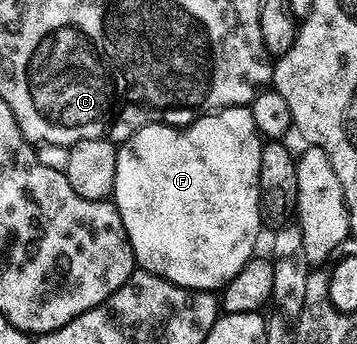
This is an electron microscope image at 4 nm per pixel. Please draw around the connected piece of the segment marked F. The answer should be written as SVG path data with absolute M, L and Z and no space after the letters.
M232 106L226 110L216 110L213 114L203 114L187 126L162 126L156 122L150 126L139 128L132 136L117 146L115 162L115 184L111 201L117 207L123 220L123 228L129 237L136 265L142 270L158 274L177 286L185 286L189 290L220 291L234 278L243 267L254 257L257 237L261 234L263 219L261 216L261 189L259 188L259 160L263 139L255 128L255 116L249 106Z

